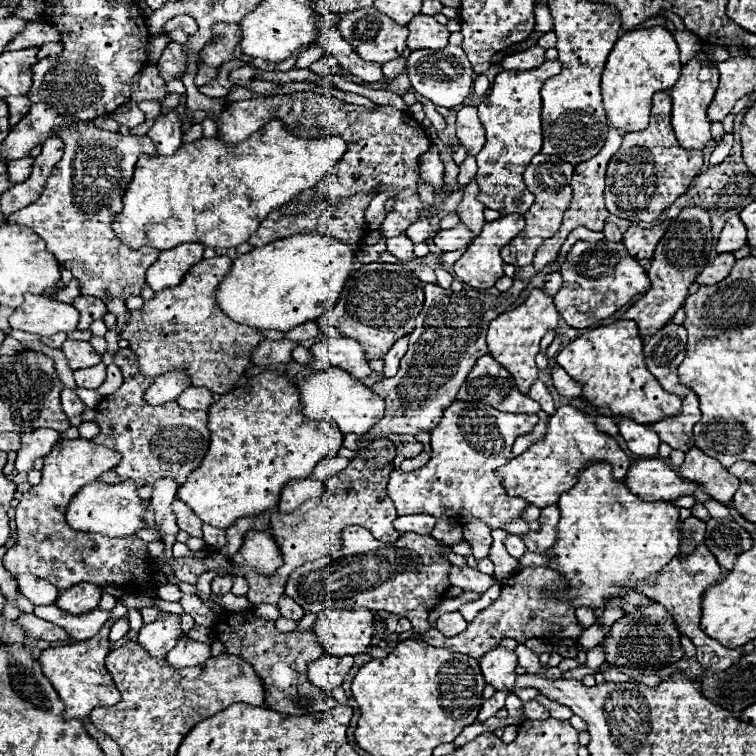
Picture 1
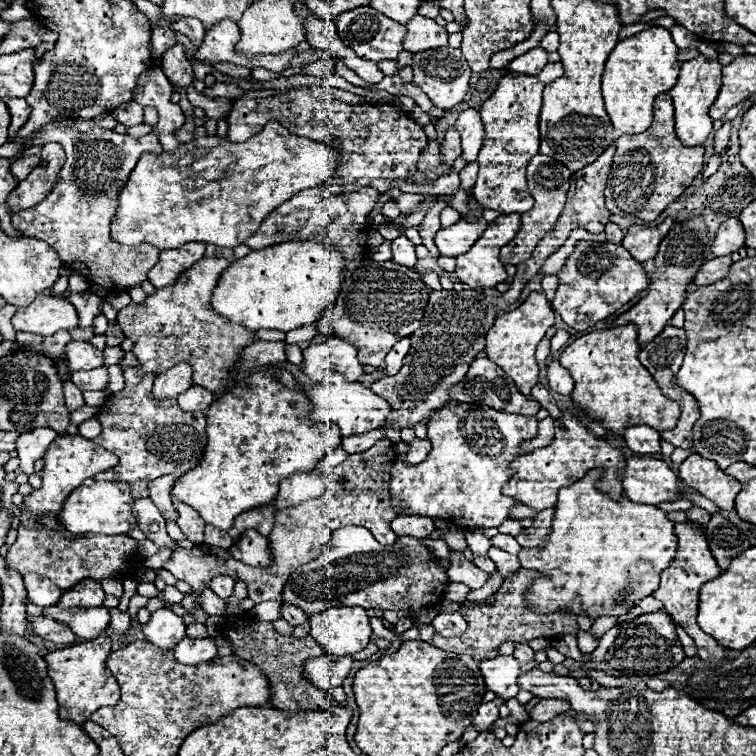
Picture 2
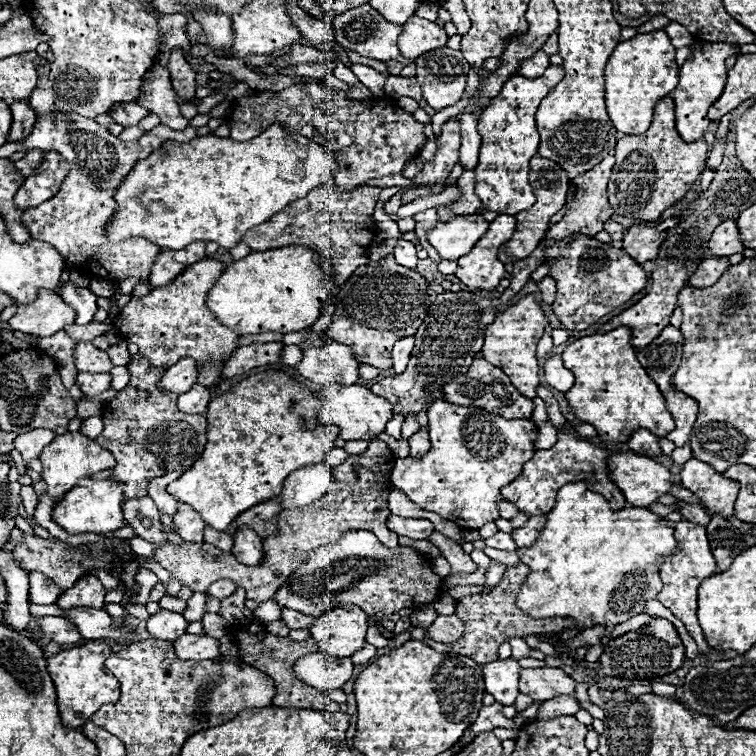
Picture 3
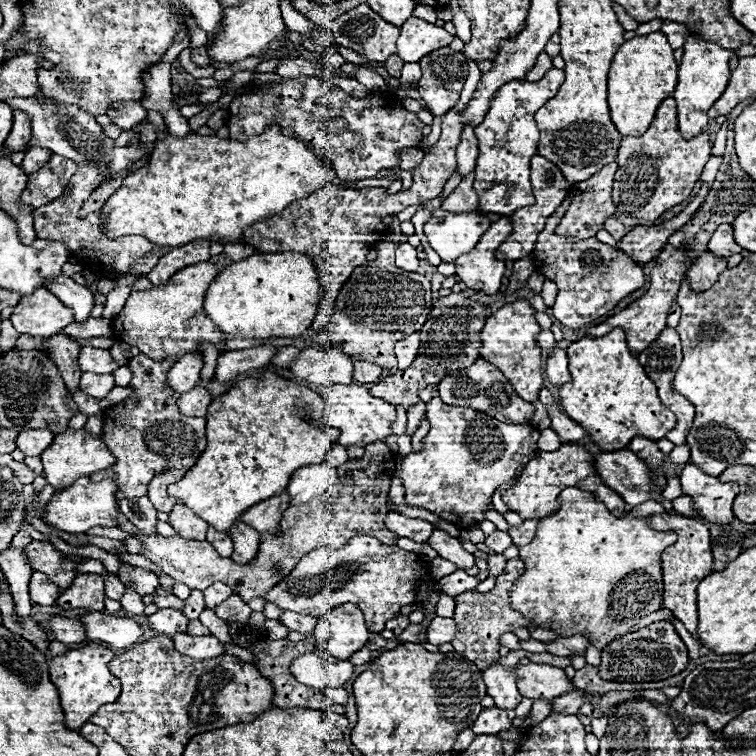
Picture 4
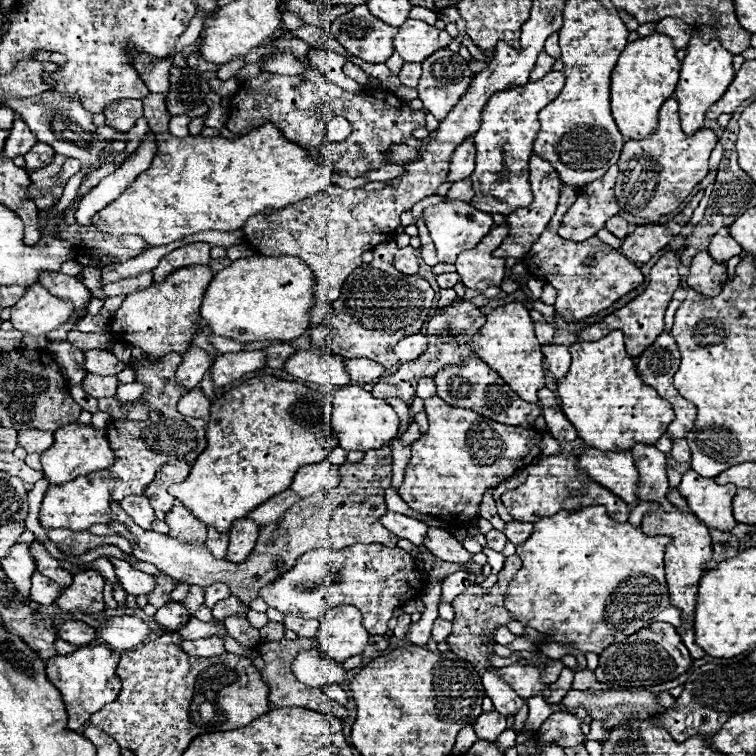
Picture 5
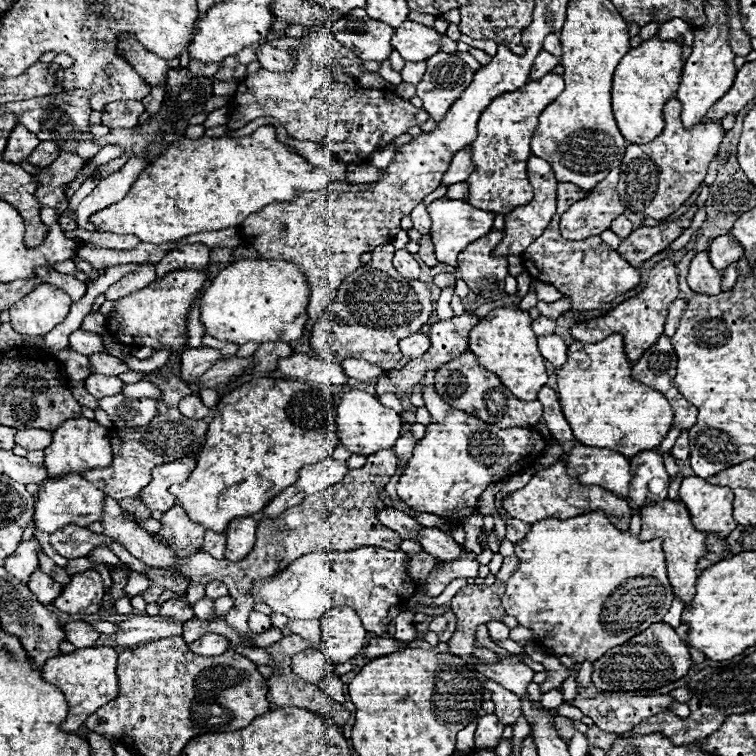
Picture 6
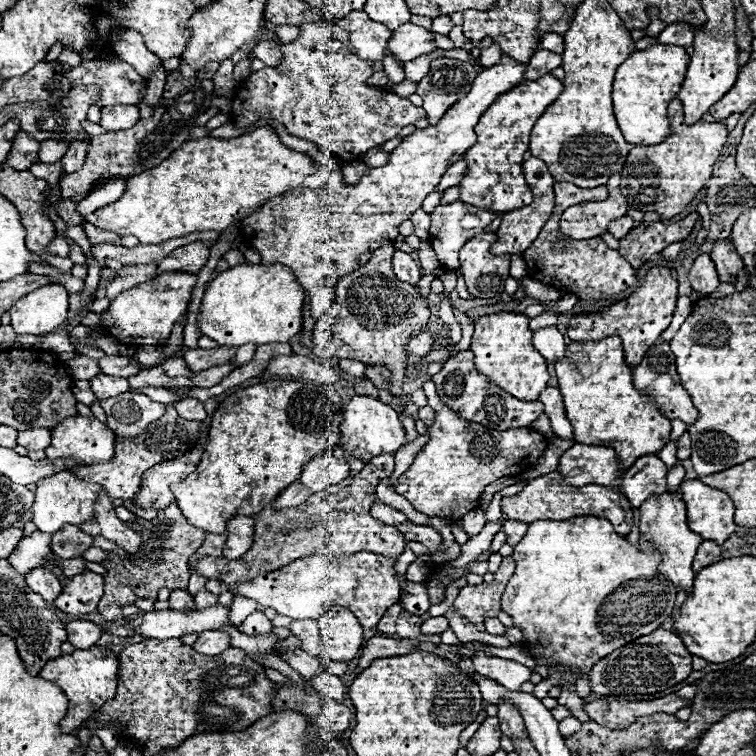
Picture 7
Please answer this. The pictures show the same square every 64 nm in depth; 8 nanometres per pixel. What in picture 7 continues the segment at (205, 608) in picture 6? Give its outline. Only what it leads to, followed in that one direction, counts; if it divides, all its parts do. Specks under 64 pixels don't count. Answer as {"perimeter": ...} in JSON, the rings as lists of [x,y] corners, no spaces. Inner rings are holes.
{"perimeter":[[[202,590],[202,592],[198,594],[198,598],[194,598],[194,602],[196,602],[196,608],[198,608],[198,610],[210,608],[210,606],[214,606],[214,604],[218,602],[218,596],[210,594],[208,590]],[[198,598],[200,598],[200,600],[198,600]]]}

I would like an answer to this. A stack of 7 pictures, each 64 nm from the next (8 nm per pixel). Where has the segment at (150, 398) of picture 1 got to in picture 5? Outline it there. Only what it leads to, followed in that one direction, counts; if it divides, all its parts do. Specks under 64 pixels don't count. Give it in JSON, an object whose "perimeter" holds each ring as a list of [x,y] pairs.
{"perimeter":[[[192,346],[182,354],[182,362],[176,368],[176,384],[186,390],[196,388],[202,376],[206,374],[208,366],[210,366],[210,356],[204,350]]]}

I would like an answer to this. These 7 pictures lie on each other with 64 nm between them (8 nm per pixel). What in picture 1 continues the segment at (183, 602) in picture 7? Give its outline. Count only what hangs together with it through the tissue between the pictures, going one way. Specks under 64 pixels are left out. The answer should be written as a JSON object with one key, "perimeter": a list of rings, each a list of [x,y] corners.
{"perimeter":[[[162,614],[156,622],[146,624],[138,632],[138,644],[148,650],[152,658],[164,658],[180,638],[180,624],[178,616]]]}

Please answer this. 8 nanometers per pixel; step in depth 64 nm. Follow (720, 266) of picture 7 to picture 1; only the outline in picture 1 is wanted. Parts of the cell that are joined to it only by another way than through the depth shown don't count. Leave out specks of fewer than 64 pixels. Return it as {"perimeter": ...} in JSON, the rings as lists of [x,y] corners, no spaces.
{"perimeter":[[[732,216],[732,218],[724,224],[724,230],[722,230],[720,240],[718,240],[718,244],[716,244],[716,250],[718,250],[718,254],[722,254],[722,252],[726,252],[726,250],[734,252],[734,250],[742,248],[744,244],[746,244],[746,226],[742,224],[740,216]]]}

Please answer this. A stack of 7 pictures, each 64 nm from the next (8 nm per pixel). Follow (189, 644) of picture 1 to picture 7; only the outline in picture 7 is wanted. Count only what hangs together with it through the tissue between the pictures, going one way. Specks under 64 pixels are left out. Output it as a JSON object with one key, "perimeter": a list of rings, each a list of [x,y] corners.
{"perimeter":[[[206,630],[200,634],[200,638],[196,640],[196,644],[192,648],[200,654],[216,656],[230,648],[230,638],[228,638],[228,634],[224,634],[220,630]]]}

